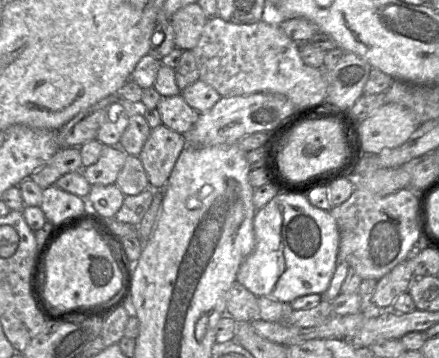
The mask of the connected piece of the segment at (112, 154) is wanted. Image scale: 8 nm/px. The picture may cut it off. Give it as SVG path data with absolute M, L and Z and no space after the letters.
M104 146L98 161L80 171L91 186L115 184L127 156L118 146Z

